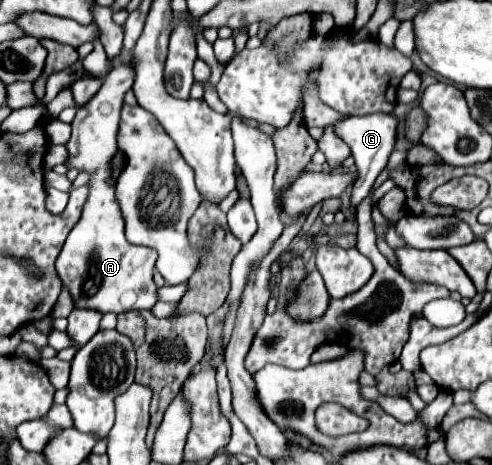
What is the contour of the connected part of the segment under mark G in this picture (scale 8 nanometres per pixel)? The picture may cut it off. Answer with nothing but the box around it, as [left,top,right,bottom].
[334,114,396,208]

